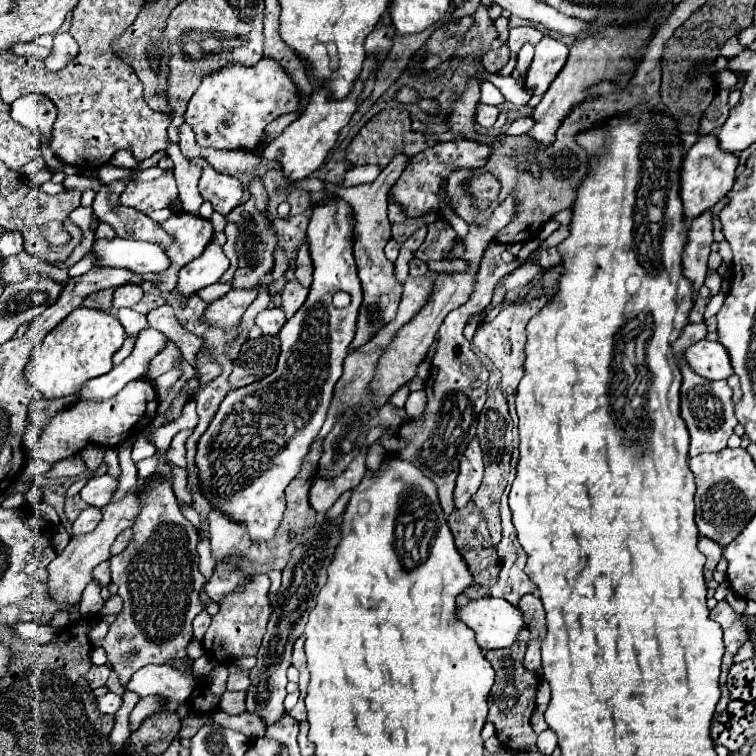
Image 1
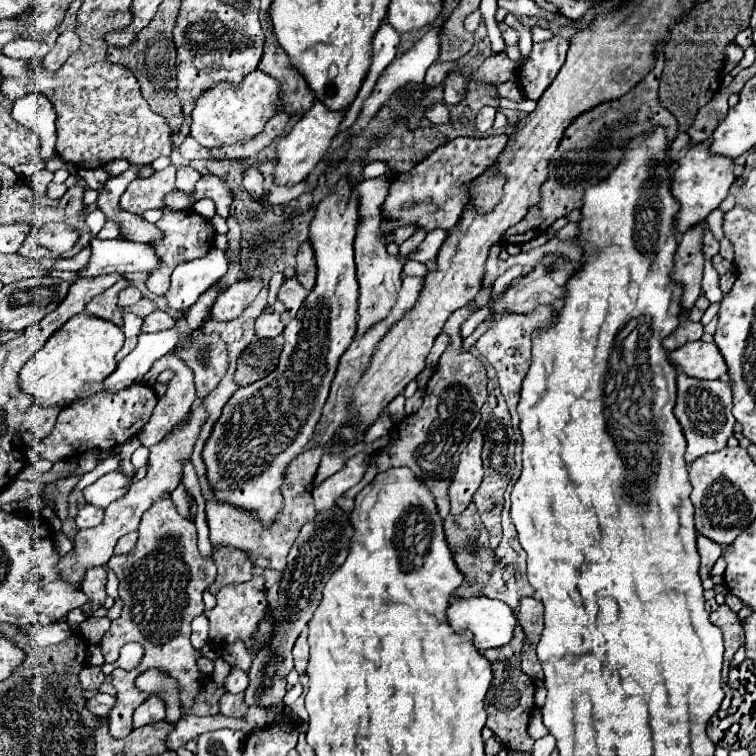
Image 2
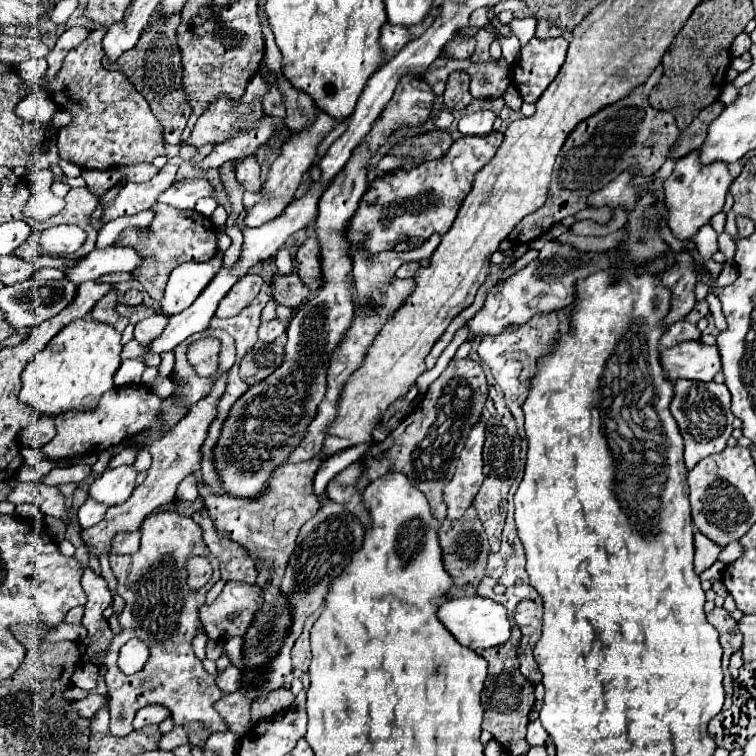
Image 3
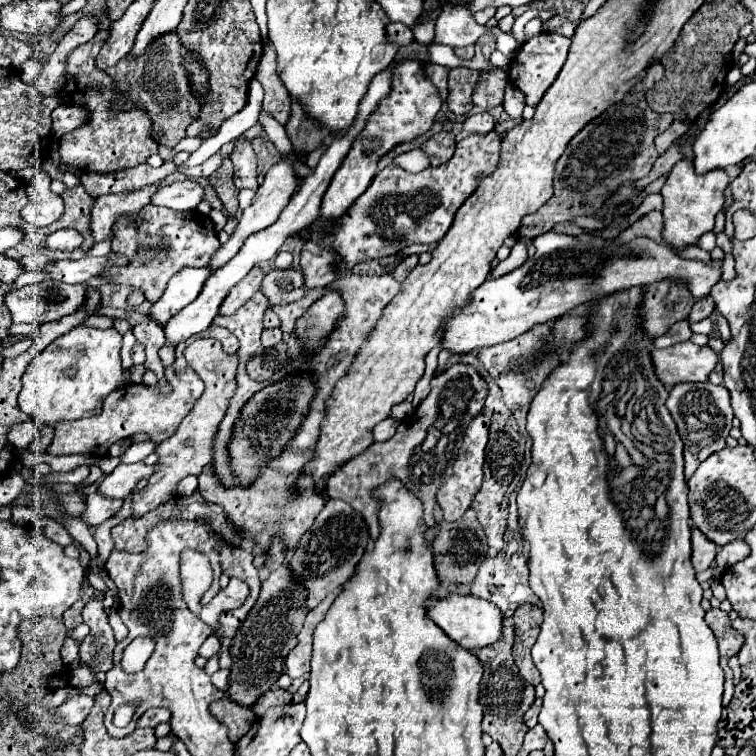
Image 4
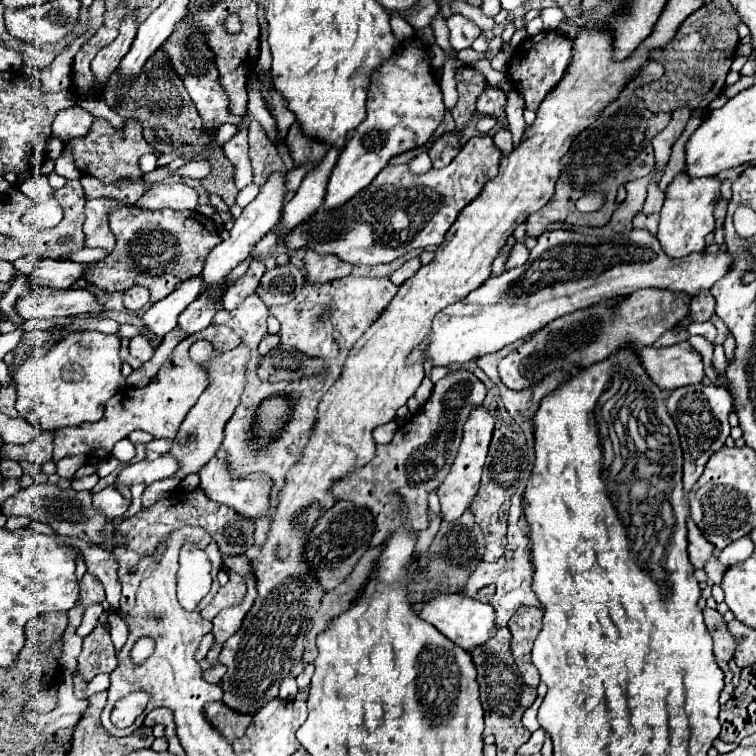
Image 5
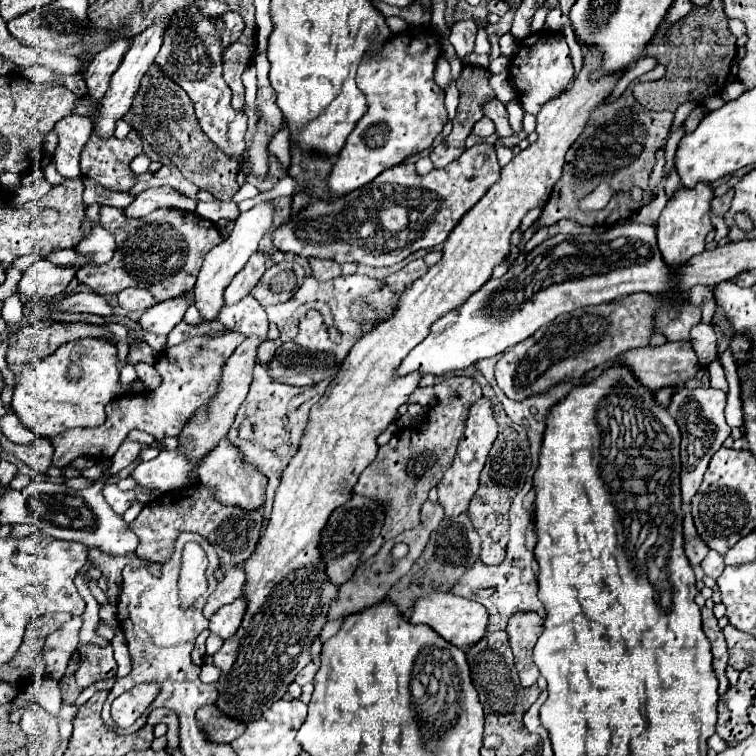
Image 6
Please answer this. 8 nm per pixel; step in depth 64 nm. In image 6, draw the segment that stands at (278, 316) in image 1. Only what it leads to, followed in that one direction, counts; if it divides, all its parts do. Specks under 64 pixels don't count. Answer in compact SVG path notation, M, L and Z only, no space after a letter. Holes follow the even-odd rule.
M264 340L260 346L258 346L258 360L262 364L268 364L268 360L274 356L276 352L276 342L274 340Z

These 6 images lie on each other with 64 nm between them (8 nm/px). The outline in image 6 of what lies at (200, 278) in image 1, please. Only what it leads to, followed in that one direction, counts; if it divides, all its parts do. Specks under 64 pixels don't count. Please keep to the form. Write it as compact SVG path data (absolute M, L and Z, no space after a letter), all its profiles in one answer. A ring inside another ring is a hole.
M188 290L186 296L178 296L178 298L170 298L164 302L158 302L156 306L148 308L142 316L140 316L140 326L152 334L158 336L166 336L172 332L172 328L182 320L186 308L194 302L194 292Z

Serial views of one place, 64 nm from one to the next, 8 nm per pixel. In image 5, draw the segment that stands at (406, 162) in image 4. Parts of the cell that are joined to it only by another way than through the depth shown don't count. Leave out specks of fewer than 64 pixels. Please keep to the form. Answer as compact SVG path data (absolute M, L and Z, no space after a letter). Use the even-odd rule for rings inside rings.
M418 152L418 154L416 154L414 158L410 158L410 162L408 162L408 170L410 170L412 174L428 172L430 166L432 166L432 162L430 162L430 158L424 158L424 152Z

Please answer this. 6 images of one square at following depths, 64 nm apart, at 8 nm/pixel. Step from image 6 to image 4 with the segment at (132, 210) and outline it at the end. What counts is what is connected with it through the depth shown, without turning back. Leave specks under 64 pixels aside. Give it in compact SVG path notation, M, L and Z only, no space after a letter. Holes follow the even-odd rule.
M188 178L182 182L174 182L170 186L168 184L162 186L154 194L152 204L166 206L172 210L194 210L202 198L204 198L204 188L196 180Z

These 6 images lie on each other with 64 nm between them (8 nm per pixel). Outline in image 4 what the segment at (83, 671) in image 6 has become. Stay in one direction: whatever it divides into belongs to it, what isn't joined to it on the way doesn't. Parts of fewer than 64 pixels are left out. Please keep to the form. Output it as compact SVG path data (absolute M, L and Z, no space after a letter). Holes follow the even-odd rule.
M104 598L88 600L82 618L90 626L90 634L80 644L80 662L86 662L94 672L110 670L116 640L108 624L108 614L104 612Z

